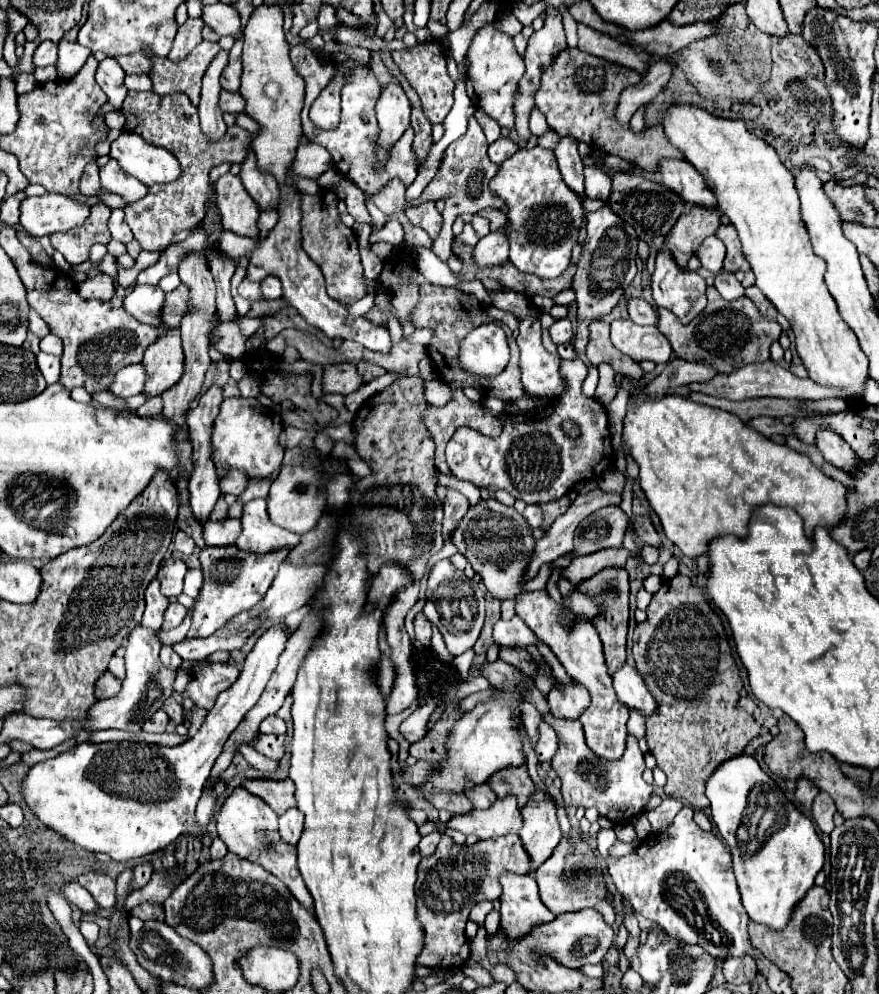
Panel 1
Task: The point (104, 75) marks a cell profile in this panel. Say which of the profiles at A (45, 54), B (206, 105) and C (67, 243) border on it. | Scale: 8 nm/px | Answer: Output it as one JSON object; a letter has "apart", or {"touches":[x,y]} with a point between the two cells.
{"A":"apart","B":"apart","C":"apart"}

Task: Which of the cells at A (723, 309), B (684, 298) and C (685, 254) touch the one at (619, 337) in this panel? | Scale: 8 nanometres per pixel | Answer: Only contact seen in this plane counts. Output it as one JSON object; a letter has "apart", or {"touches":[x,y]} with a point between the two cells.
{"A":{"touches":[665,337]},"B":"apart","C":"apart"}

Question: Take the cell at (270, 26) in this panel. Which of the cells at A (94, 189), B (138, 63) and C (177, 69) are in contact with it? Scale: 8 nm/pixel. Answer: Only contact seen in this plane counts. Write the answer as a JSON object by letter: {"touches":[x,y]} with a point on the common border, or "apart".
{"A":"apart","B":"apart","C":"apart"}

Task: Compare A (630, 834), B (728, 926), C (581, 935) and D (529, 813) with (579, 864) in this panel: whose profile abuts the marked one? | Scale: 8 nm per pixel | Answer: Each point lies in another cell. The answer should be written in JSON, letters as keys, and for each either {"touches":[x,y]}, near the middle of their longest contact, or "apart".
{"A":"apart","B":{"touches":[597,854]},"C":{"touches":[584,909]},"D":{"touches":[550,855]}}

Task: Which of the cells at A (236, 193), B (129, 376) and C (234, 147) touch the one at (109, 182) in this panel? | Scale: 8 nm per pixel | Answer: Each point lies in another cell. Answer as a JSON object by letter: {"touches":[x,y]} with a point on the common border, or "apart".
{"A":"apart","B":"apart","C":{"touches":[139,199]}}

